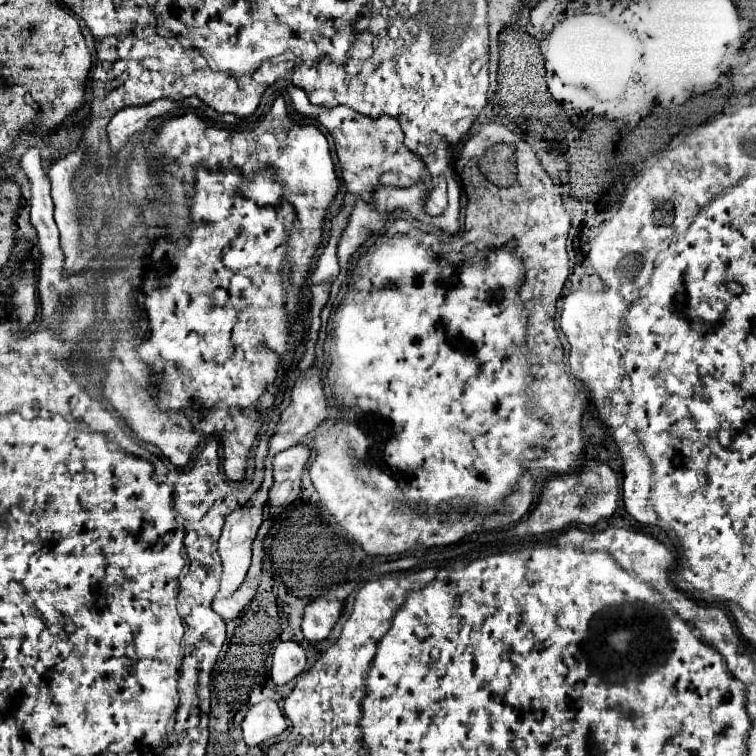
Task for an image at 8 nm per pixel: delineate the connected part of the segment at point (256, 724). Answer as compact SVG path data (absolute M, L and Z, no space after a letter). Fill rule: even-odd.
M266 699L258 705L252 705L244 717L242 731L248 747L260 745L266 739L278 737L286 729L286 717L282 715L276 701Z

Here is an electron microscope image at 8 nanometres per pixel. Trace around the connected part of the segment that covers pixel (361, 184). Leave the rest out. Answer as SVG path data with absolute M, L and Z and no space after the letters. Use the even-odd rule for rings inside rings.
M286 83L286 85L288 85L292 109L302 117L318 121L334 137L334 145L336 145L336 153L338 153L338 161L340 161L340 169L342 169L342 179L344 179L344 183L350 185L350 187L346 187L350 193L354 193L356 197L362 197L364 201L370 201L370 193L374 191L376 185L410 187L412 183L416 183L416 179L412 175L416 157L404 145L402 127L394 117L382 115L378 119L370 119L366 115L352 111L346 105L338 105L334 109L322 107L318 111L318 119L316 119L314 105L310 105L306 93L298 87L292 87L290 83Z

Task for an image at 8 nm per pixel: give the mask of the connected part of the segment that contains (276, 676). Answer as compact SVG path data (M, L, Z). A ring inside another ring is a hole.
M294 641L278 643L272 655L272 681L276 685L286 685L296 679L306 669L306 653Z

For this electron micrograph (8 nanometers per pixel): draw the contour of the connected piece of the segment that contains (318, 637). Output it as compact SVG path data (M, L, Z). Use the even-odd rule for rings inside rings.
M338 587L328 591L328 595L322 595L312 603L308 603L308 607L304 609L304 621L302 621L302 633L306 641L318 643L330 635L332 627L336 625L342 613L342 607L344 607L342 601L346 597L348 597L348 591L344 587Z

